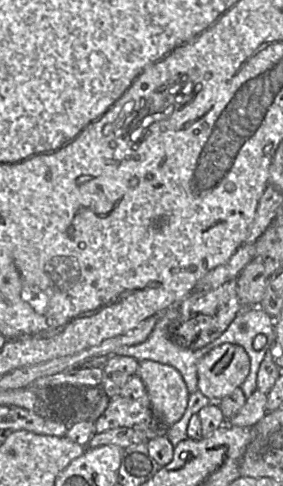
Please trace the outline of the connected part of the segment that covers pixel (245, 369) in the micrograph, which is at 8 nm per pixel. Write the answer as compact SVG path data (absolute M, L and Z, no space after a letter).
M224 343L208 352L197 366L197 389L218 403L240 387L250 371L250 359L242 346Z

